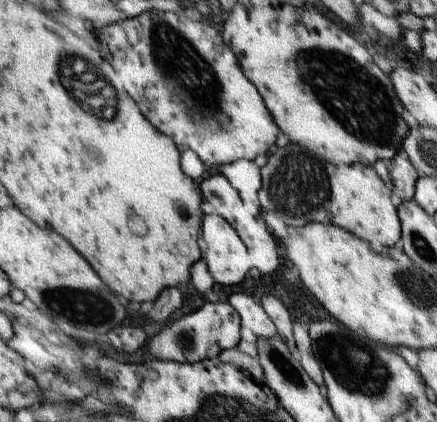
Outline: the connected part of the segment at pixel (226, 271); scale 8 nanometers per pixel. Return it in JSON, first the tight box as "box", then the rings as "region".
{"box":[205,214,251,285],"region":[[[205,214],[205,259],[214,277],[221,285],[235,285],[251,271],[247,251],[235,229],[219,214]]]}

